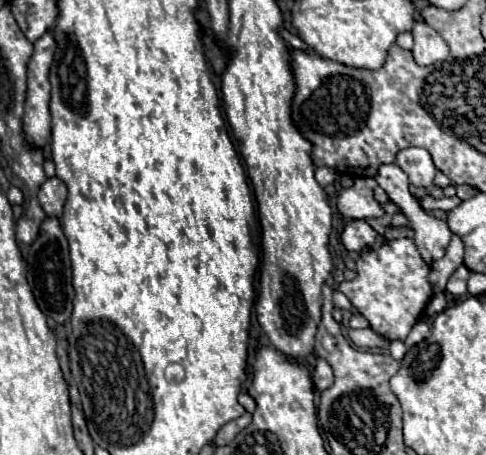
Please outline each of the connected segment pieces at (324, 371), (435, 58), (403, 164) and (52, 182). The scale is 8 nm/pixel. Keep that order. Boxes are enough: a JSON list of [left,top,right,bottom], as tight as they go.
[[314,357,334,391],[412,21,448,65],[396,147,436,187],[38,177,66,219]]

